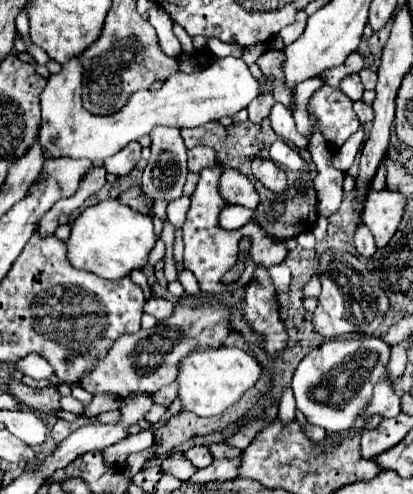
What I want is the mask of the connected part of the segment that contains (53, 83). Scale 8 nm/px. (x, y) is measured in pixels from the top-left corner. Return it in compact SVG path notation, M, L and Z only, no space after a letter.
M226 56L226 58L216 58L210 66L206 66L206 70L198 70L192 74L172 74L166 84L156 92L150 94L148 90L136 92L130 96L130 100L126 102L126 106L110 116L94 116L90 112L84 110L82 100L80 100L80 90L82 88L82 66L80 60L70 60L62 66L62 72L52 74L48 78L48 84L44 88L44 92L40 94L40 102L42 102L42 124L40 124L40 142L42 142L42 150L44 150L44 160L46 158L86 158L90 162L104 162L106 158L110 158L112 154L116 154L118 150L122 150L128 142L138 140L144 134L150 134L150 130L156 124L166 124L166 126L174 126L174 128L194 128L194 126L202 126L210 120L220 120L222 116L234 116L238 110L246 108L264 88L258 84L258 80L250 74L246 62L242 58L234 58L234 56Z

